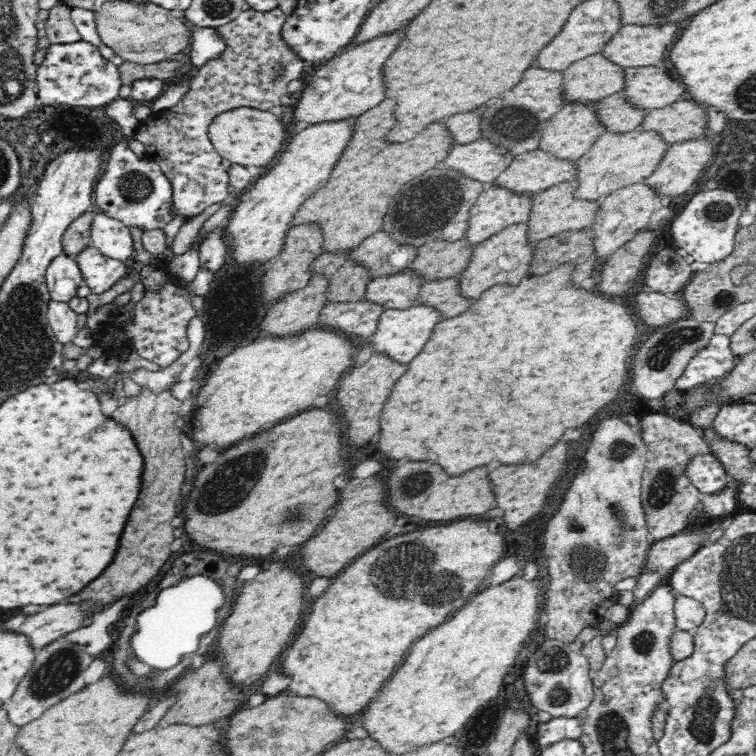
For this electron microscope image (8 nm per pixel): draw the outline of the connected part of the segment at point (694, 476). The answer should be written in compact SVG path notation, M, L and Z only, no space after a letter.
M698 456L690 468L688 475L694 481L694 485L702 490L703 494L711 494L726 485L728 479L727 470L716 456Z

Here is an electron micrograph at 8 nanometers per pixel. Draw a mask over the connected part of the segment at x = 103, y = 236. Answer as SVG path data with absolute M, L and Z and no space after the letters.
M104 213L94 214L90 246L116 260L125 261L135 256L130 227Z

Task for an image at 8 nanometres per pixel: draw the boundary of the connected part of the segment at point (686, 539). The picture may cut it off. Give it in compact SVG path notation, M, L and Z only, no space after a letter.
M736 515L724 516L721 522L714 521L700 530L695 527L691 532L681 532L660 540L651 549L648 564L646 564L647 570L669 573L675 566L688 560L702 548L709 548L719 542L724 530L732 526L735 518Z

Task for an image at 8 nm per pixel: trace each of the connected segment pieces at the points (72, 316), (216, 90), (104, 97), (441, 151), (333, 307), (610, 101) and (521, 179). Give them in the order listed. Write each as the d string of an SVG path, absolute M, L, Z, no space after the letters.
M51 301L47 312L47 319L55 339L60 344L68 344L78 334L78 314L68 303Z
M251 8L241 12L236 20L215 29L224 50L205 60L180 102L149 115L133 130L132 136L146 148L145 157L158 163L170 177L174 202L184 215L200 214L211 204L228 198L233 164L222 158L212 144L210 124L224 112L238 108L268 112L284 107L282 98L292 96L290 82L303 78L308 62L286 41L286 20L287 16L279 8L271 11Z
M86 41L51 44L44 60L40 62L36 82L41 105L56 103L104 108L120 99L120 90L124 85L119 68L106 60L98 48Z
M386 98L384 102L366 109L358 118L358 126L354 132L354 138L350 140L346 152L342 154L342 162L334 168L330 180L324 188L320 188L308 200L302 204L297 216L294 216L294 225L302 221L320 221L324 227L324 250L334 249L355 249L366 238L372 236L376 231L383 229L383 223L390 210L395 196L405 186L414 180L419 179L422 174L430 169L441 166L450 154L450 150L457 144L456 135L446 124L446 120L436 120L428 124L412 140L402 142L390 142L386 138L386 130L394 128L398 124L398 118L394 110L398 108L398 102L394 98Z
M366 297L354 302L329 301L322 308L320 325L366 340L375 334L380 316L386 309L384 303Z
M624 90L610 93L596 103L600 121L608 126L608 130L616 132L642 127L650 111L630 101Z
M538 147L515 155L510 168L496 183L538 194L552 185L576 179L578 174L578 158L560 157Z

